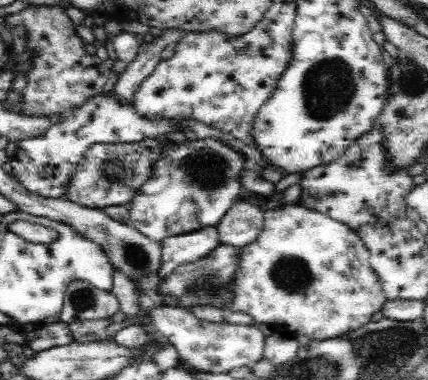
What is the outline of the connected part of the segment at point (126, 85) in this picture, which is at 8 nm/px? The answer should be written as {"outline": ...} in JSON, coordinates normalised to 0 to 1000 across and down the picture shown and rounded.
{"outline":[[[383,79],[379,103],[362,103],[355,113],[334,113],[325,142],[311,163],[301,163],[292,184],[273,203],[262,250],[278,274],[304,274],[325,224],[343,205],[376,158],[371,145],[390,116],[416,111],[430,92],[425,79]]]}

